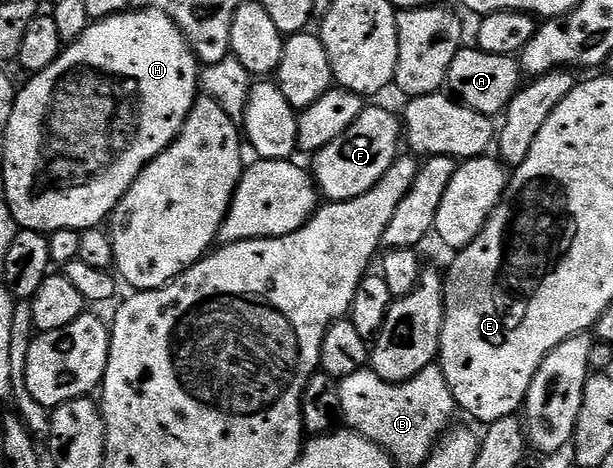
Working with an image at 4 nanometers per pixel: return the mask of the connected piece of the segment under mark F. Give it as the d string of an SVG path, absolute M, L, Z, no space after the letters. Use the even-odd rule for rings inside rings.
M365 106L358 121L354 121L338 141L330 141L330 145L315 152L313 159L316 160L310 171L319 194L333 203L347 203L354 197L362 197L378 186L381 177L394 166L401 154L400 143L402 147L401 116L384 107Z

